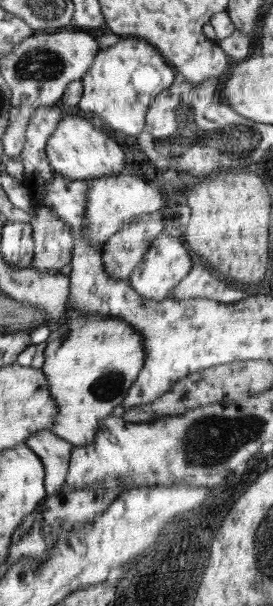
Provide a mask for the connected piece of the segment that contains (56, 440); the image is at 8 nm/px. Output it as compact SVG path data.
M47 429L38 432L38 434L30 435L30 439L26 439L24 445L34 450L42 460L46 497L60 493L69 468L71 444Z

